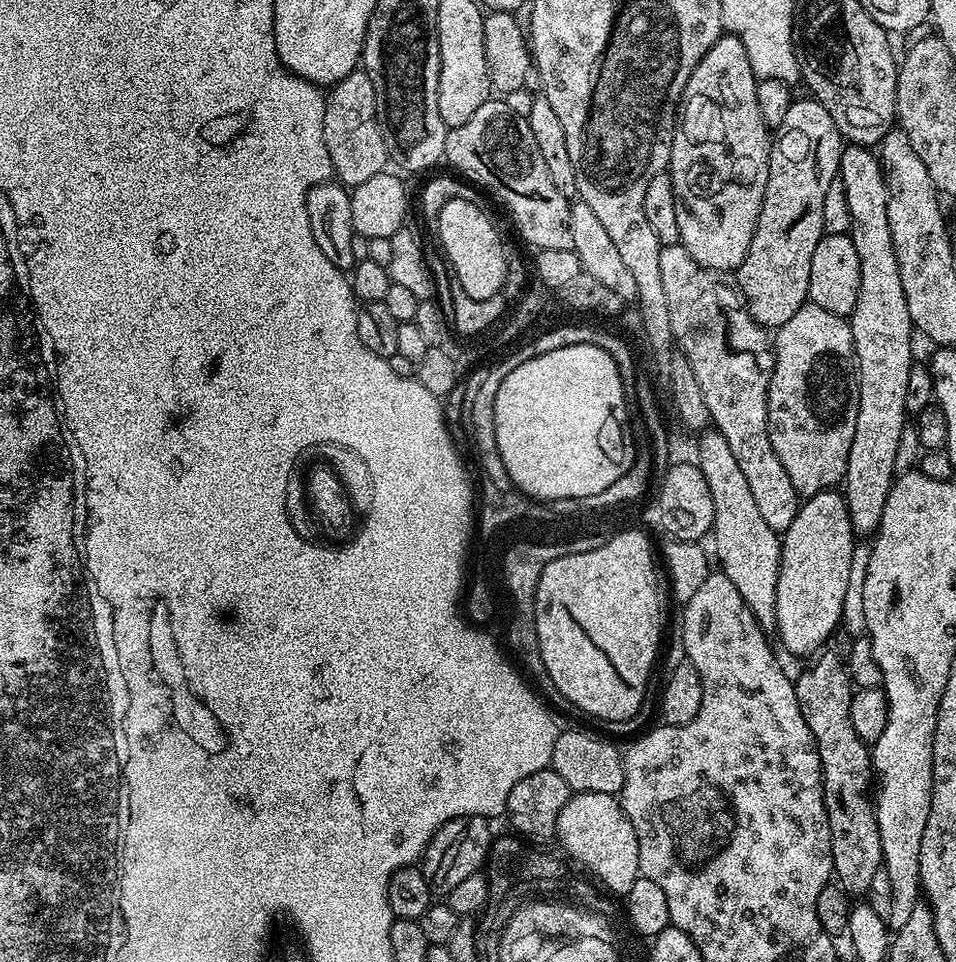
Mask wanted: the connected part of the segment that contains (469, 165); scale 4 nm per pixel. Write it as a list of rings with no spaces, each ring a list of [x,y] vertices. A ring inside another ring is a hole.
[[[488,99],[462,126],[448,129],[444,160],[452,163],[469,184],[485,193],[488,191],[498,203],[504,204],[521,238],[533,244],[533,249],[572,250],[574,234],[570,234],[569,197],[554,186],[527,119],[500,100],[503,99]]]

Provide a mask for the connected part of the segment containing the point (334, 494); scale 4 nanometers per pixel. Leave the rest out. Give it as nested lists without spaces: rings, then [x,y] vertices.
[[[314,440],[312,444],[304,444],[292,456],[292,464],[288,464],[284,500],[276,500],[276,504],[284,504],[284,520],[288,520],[292,536],[300,544],[308,544],[308,548],[320,548],[320,552],[344,552],[344,548],[352,548],[364,536],[364,528],[372,520],[372,508],[376,508],[376,480],[370,475],[372,468],[364,468],[368,460],[363,460],[360,452],[351,452],[347,459],[350,467],[362,470],[363,482],[353,488],[336,488],[336,455],[341,452],[336,445],[321,445]]]

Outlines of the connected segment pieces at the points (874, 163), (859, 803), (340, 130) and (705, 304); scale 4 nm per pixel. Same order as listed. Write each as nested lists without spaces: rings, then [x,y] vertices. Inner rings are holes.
[[[848,144],[840,154],[838,178],[846,190],[846,206],[850,206],[852,219],[851,237],[854,250],[858,250],[860,285],[858,302],[854,306],[850,323],[852,343],[856,346],[856,394],[858,396],[858,418],[854,422],[854,442],[850,442],[850,458],[846,462],[846,474],[842,481],[842,495],[848,503],[852,531],[857,537],[868,538],[875,533],[886,506],[886,498],[892,489],[892,482],[898,473],[894,457],[898,454],[898,438],[906,427],[906,382],[910,379],[912,336],[914,329],[910,310],[906,306],[906,290],[902,290],[902,274],[898,266],[898,254],[894,254],[894,238],[890,234],[888,217],[888,181],[886,173],[871,147]]]
[[[824,650],[812,662],[794,680],[798,706],[820,751],[824,805],[830,822],[832,870],[840,887],[849,897],[860,898],[856,896],[863,892],[871,893],[874,874],[878,874],[878,870],[884,866],[882,838],[878,834],[874,807],[872,754],[869,745],[858,738],[854,725],[850,723],[850,702],[854,688],[848,679],[845,661],[832,650]]]
[[[354,71],[327,89],[322,134],[326,138],[326,150],[330,150],[335,179],[349,189],[358,187],[389,167],[388,147],[382,138],[380,120],[376,117],[374,82],[370,82],[367,72]]]
[[[683,244],[661,247],[658,271],[662,274],[675,347],[694,369],[715,431],[726,438],[766,526],[782,534],[794,522],[802,500],[768,437],[768,377],[776,361],[773,341],[748,313],[739,291],[731,283],[728,285],[721,273],[694,262]]]

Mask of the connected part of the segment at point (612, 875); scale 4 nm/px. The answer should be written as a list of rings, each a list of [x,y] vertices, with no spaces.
[[[577,792],[569,795],[566,806],[562,806],[562,814],[558,814],[555,839],[560,840],[561,846],[578,863],[588,867],[609,893],[628,893],[640,875],[638,834],[634,834],[630,818],[626,818],[619,799],[613,794]]]

